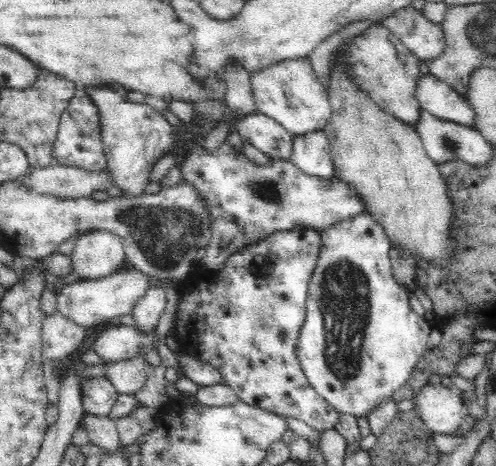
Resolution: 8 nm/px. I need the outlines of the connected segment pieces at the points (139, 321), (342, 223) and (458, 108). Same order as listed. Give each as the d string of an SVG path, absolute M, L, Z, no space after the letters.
M152 286L146 289L139 301L136 301L131 315L136 321L138 332L148 334L154 330L160 315L164 312L164 300L164 289Z
M370 213L357 214L354 217L339 220L327 229L321 230L320 234L321 247L317 264L309 282L306 318L304 318L304 324L300 328L300 336L298 336L298 342L296 342L296 354L300 359L302 369L304 369L304 375L308 377L308 384L312 385L312 389L316 390L316 393L330 402L332 408L336 409L338 413L363 417L371 413L379 404L382 404L382 401L390 399L392 393L404 386L404 383L410 378L412 371L415 369L416 363L423 358L426 350L429 350L426 342L428 342L428 336L430 336L433 324L426 323L424 317L417 315L410 307L408 301L410 292L402 287L393 275L392 263L389 257L390 239L384 232L383 226L380 226L380 223L376 222L376 219Z
M433 74L418 78L416 98L422 110L441 120L466 127L474 125L476 114L470 101Z

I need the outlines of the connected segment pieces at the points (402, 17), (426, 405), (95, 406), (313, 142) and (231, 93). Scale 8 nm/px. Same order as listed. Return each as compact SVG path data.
M412 5L394 11L381 22L420 62L427 62L444 52L445 35L442 24L427 20L423 11Z
M426 383L413 398L415 408L419 412L420 418L423 423L432 433L440 434L454 434L456 433L459 426L462 424L462 416L464 415L464 406L460 398L461 390L453 385L448 388L442 383L430 384Z
M102 375L81 382L83 409L88 414L108 415L118 395L109 380Z
M323 130L295 135L289 159L308 176L332 178L335 175L330 143Z
M228 62L219 78L226 81L224 103L230 114L242 117L256 113L255 100L251 91L251 74L241 64Z

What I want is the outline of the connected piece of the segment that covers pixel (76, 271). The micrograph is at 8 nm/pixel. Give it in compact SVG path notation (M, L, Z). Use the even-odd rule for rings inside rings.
M100 230L78 236L69 257L71 273L86 280L104 278L126 264L121 239Z

